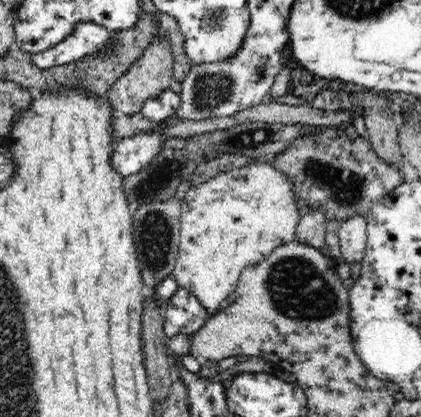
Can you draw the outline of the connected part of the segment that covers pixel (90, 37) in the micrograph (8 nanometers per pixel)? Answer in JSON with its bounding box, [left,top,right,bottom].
[32,21,113,71]

